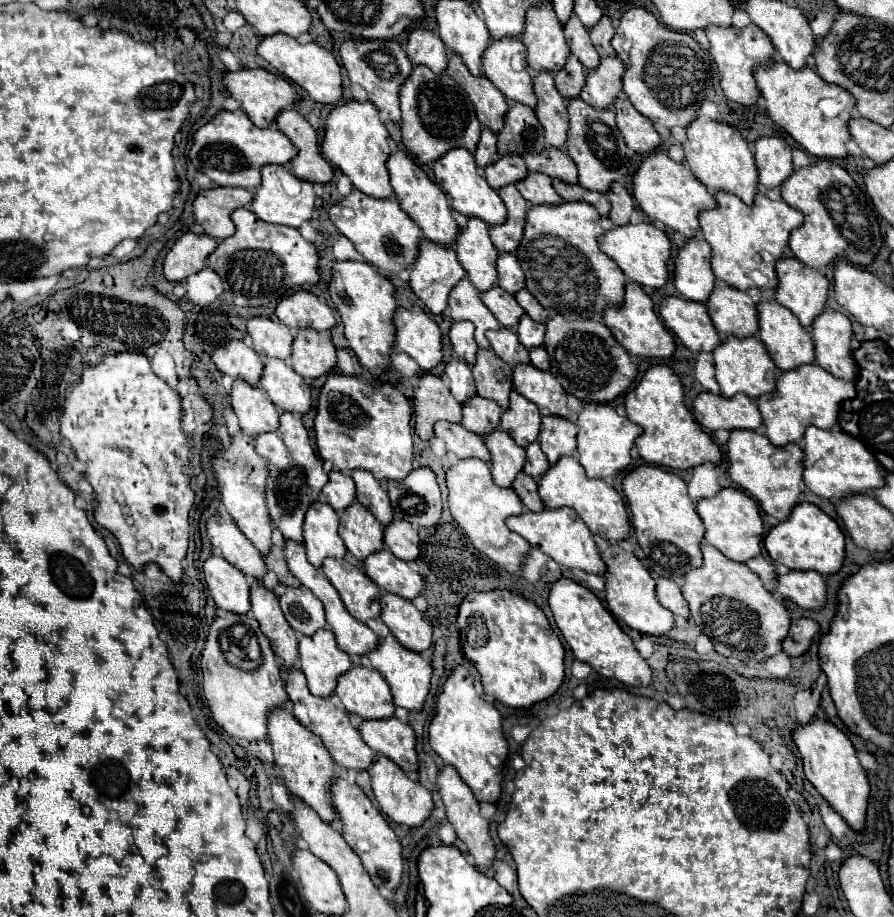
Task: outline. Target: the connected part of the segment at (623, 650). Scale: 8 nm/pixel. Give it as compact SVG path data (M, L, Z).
M567 578L557 580L549 594L549 606L557 628L579 662L589 664L601 676L615 678L625 686L647 686L651 682L651 668L645 658L641 658L633 640L621 630L611 612L605 610L601 600L589 588Z

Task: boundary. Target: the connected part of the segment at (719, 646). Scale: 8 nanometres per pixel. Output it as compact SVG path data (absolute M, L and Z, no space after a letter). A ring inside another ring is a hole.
M703 544L701 552L703 566L685 576L681 590L689 602L691 618L713 642L713 648L727 658L733 656L743 662L763 662L779 654L783 650L781 642L791 626L791 614L785 600L765 590L759 576L751 572L747 564L725 558L709 544Z

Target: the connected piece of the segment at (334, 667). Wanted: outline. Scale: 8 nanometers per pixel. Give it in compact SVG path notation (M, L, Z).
M319 630L313 636L301 636L299 656L309 690L319 698L329 698L335 692L337 678L351 668L351 658L337 648L335 636L329 630Z

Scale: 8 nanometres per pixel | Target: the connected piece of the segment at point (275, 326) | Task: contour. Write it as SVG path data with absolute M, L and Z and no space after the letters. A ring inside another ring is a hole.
M251 318L247 332L253 340L253 350L263 358L287 360L291 356L293 334L287 326L273 318Z

